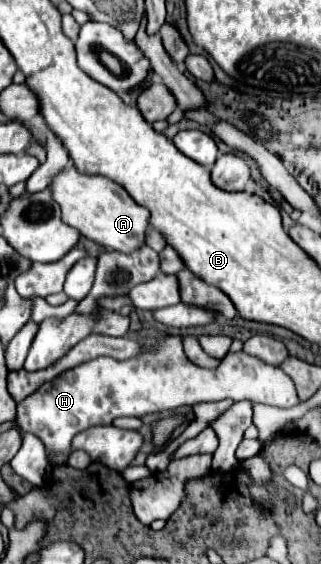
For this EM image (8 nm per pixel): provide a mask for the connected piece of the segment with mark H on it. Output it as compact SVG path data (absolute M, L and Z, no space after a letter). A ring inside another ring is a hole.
M139 337L137 343L141 347L137 357L125 361L97 357L43 383L35 393L17 405L19 429L37 435L45 443L49 455L67 455L71 453L71 441L77 433L95 425L111 425L117 417L145 417L151 413L175 411L183 405L223 399L251 399L255 403L281 409L301 403L293 381L279 367L267 365L243 351L225 355L217 369L205 369L193 365L185 357L181 337Z

